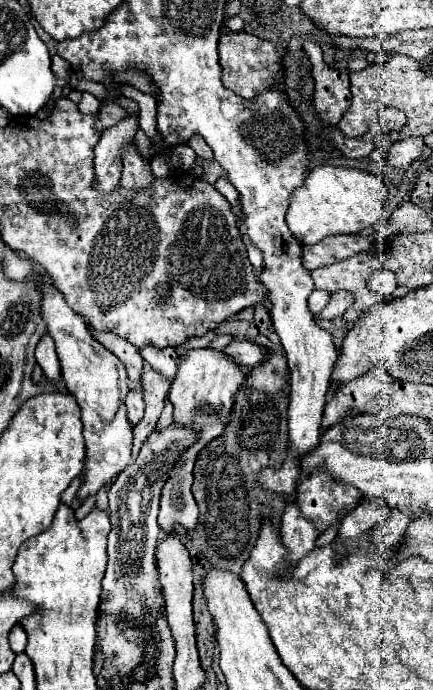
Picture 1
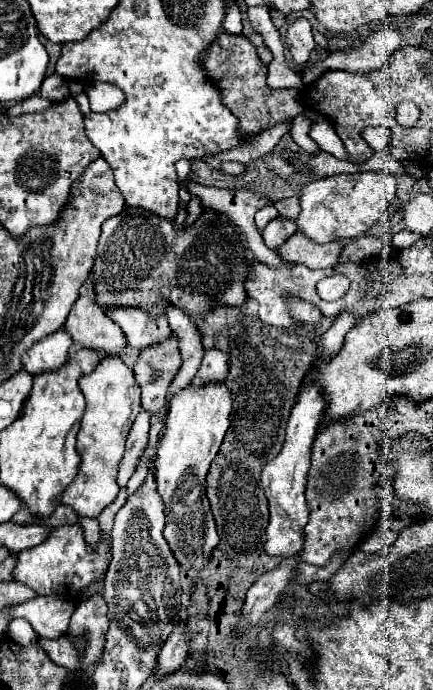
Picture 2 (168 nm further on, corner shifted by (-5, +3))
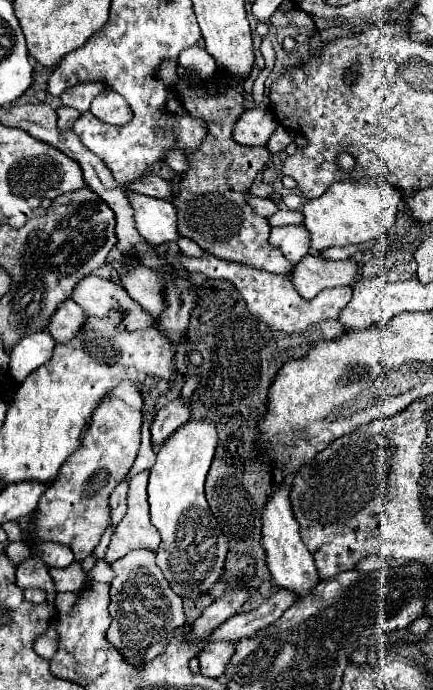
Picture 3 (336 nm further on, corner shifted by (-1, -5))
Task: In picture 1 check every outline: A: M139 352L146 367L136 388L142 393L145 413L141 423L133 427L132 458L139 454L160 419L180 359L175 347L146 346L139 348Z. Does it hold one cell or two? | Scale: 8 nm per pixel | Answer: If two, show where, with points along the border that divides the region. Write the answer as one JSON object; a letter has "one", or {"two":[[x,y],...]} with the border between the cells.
{"A":{"two":[[146,366],[151,366],[160,371],[171,380]]}}

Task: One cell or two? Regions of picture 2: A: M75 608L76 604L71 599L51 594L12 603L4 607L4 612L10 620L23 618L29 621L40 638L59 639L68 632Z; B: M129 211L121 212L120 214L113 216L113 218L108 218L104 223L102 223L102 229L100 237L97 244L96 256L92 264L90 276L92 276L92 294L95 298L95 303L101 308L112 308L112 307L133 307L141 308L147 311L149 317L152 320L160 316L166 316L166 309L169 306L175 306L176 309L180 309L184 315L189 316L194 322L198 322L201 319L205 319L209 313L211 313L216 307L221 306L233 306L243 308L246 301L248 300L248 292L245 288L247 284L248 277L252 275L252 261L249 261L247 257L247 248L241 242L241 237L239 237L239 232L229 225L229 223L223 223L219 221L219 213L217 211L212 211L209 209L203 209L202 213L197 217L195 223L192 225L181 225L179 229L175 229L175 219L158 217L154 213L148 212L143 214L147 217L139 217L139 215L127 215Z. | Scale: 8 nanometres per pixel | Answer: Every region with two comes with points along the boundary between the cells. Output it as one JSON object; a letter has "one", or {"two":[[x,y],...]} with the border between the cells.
{"A":"one","B":"one"}

